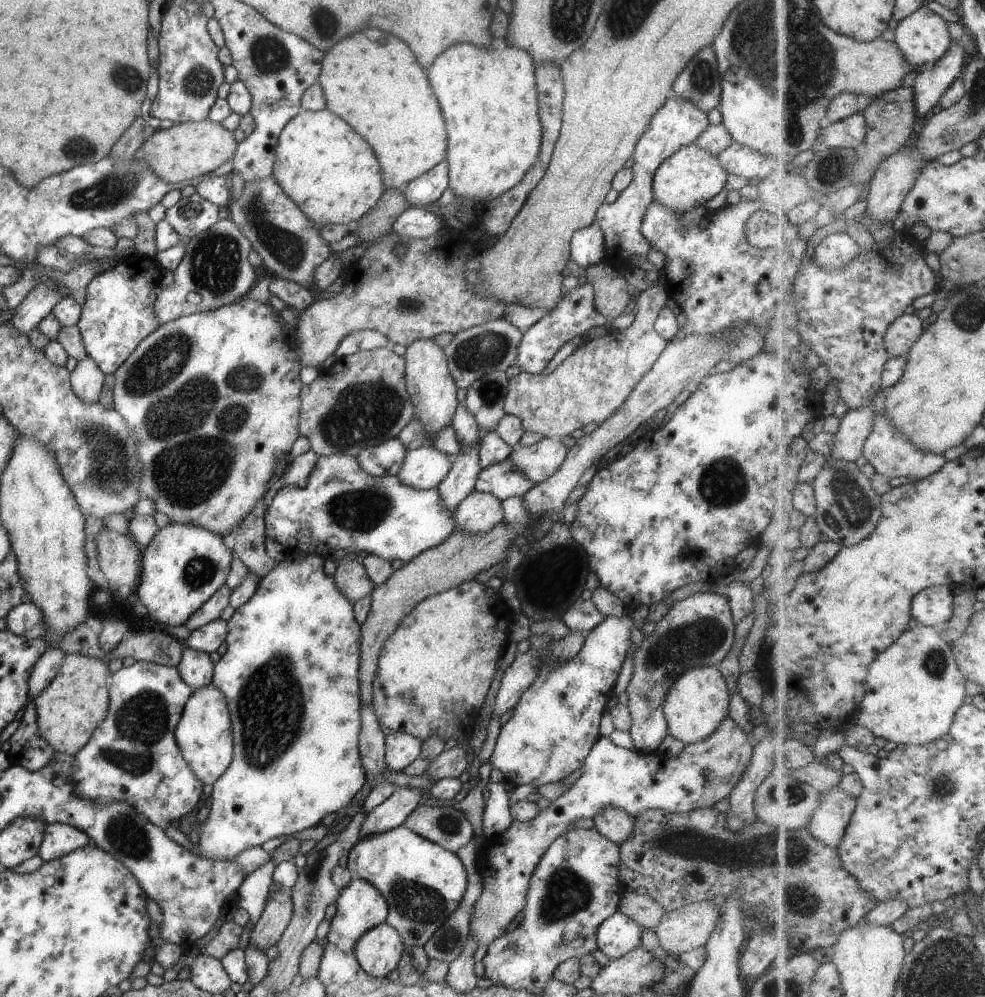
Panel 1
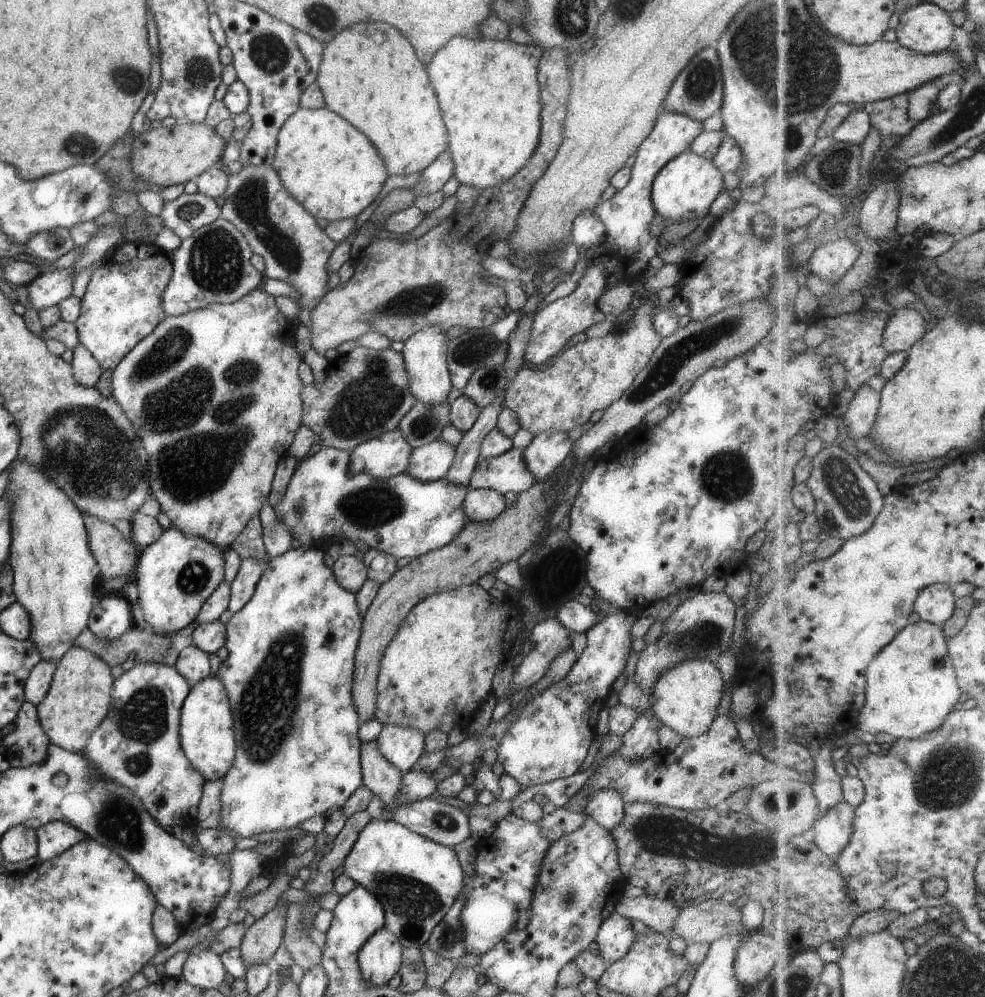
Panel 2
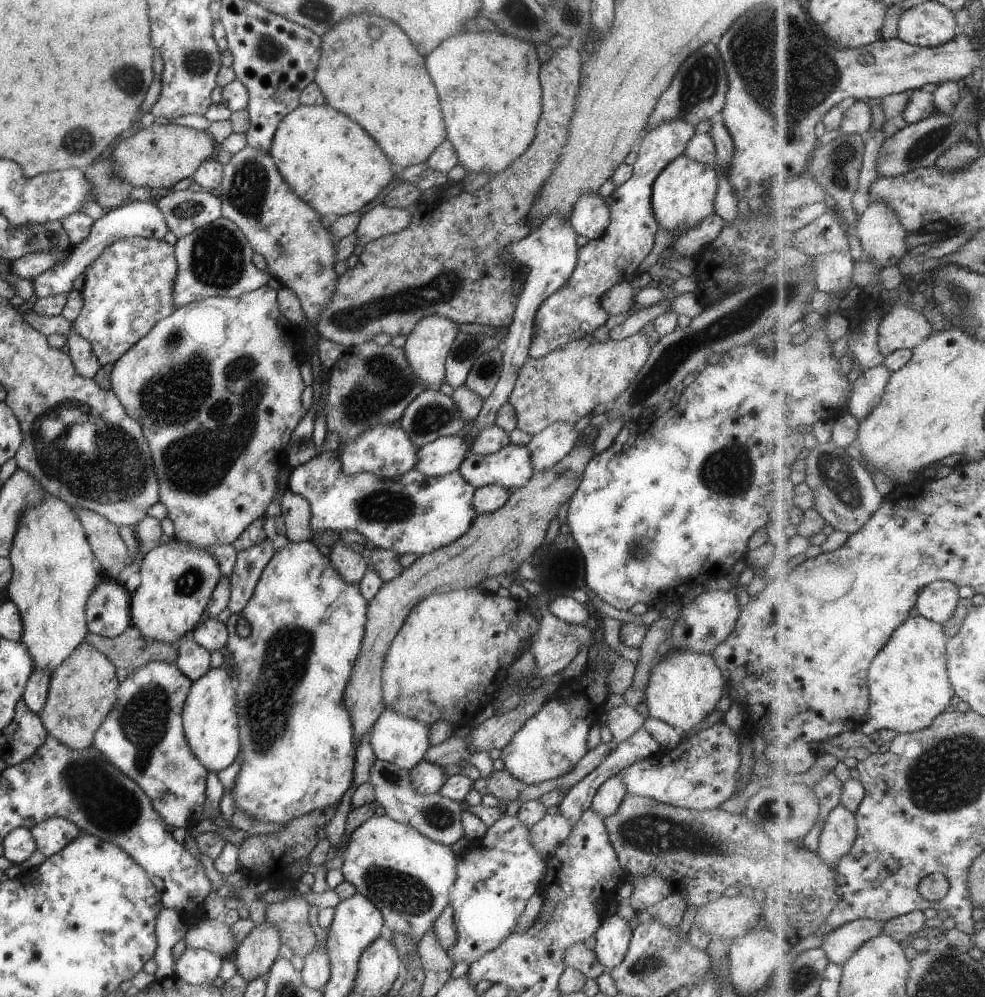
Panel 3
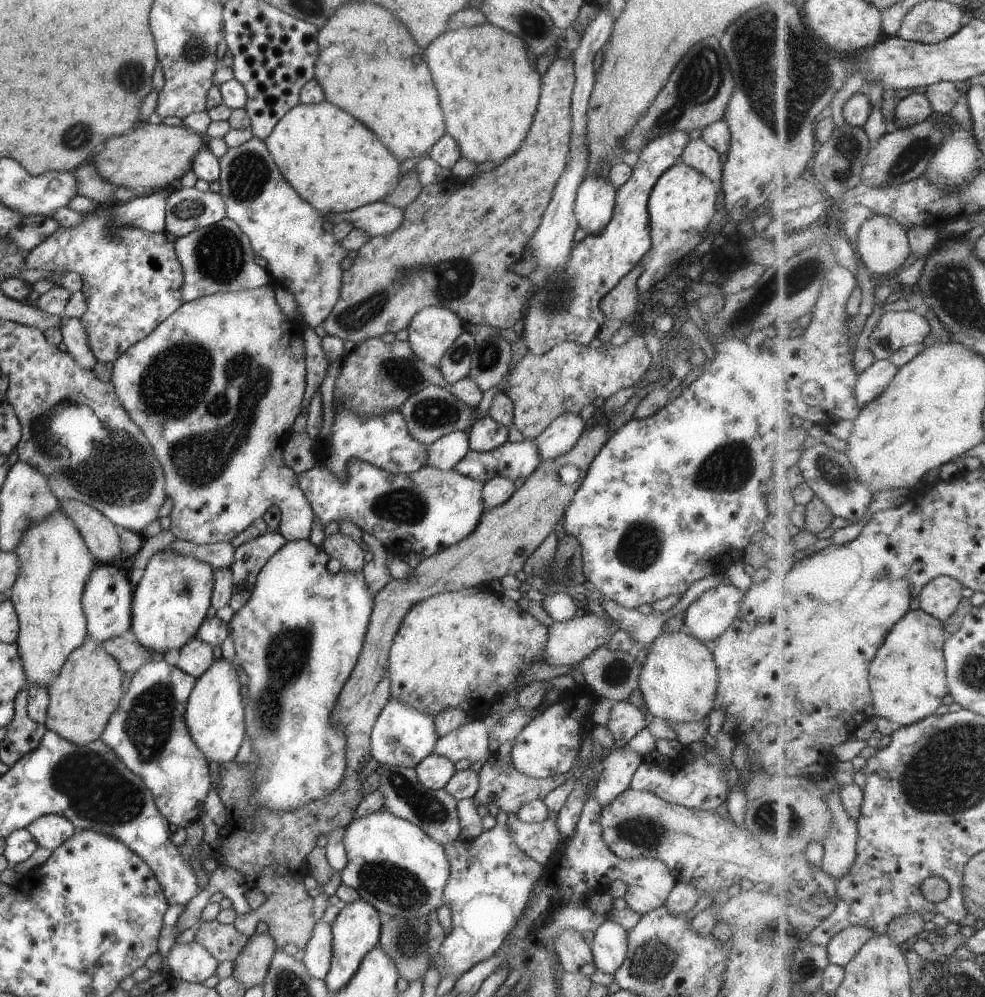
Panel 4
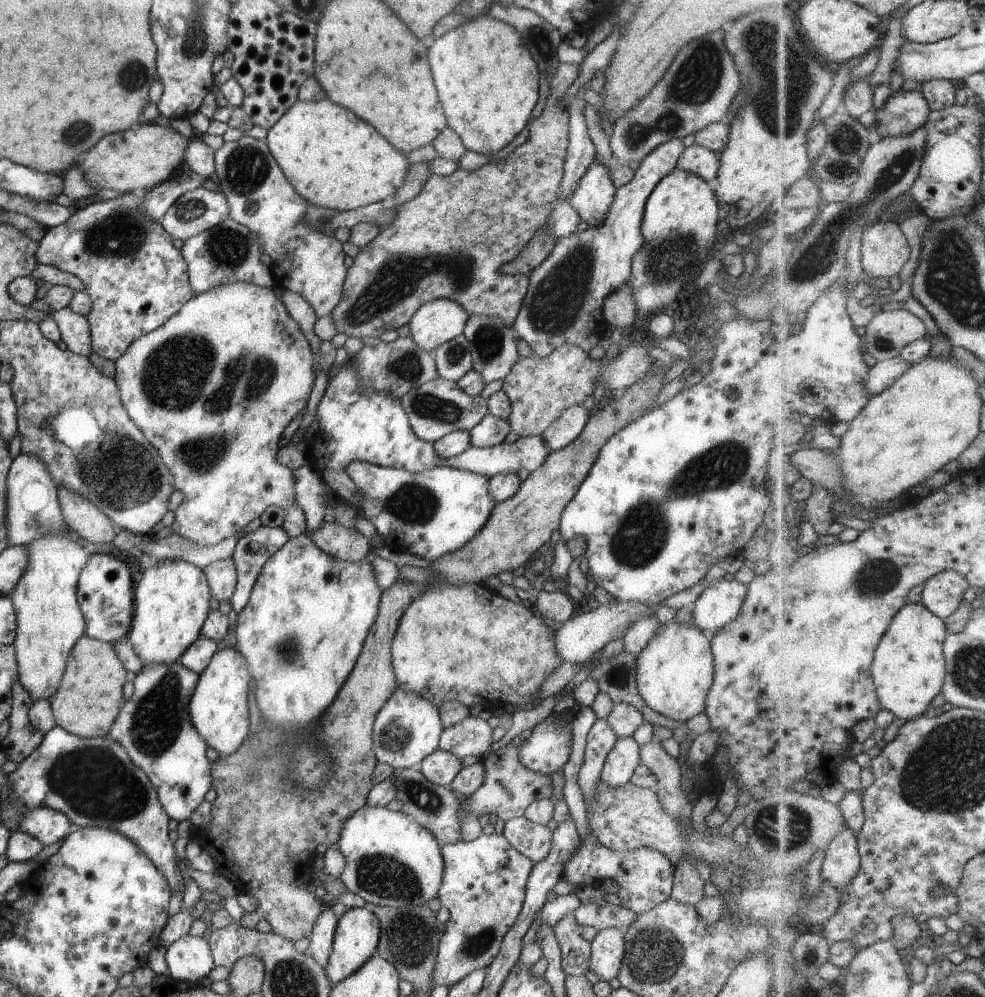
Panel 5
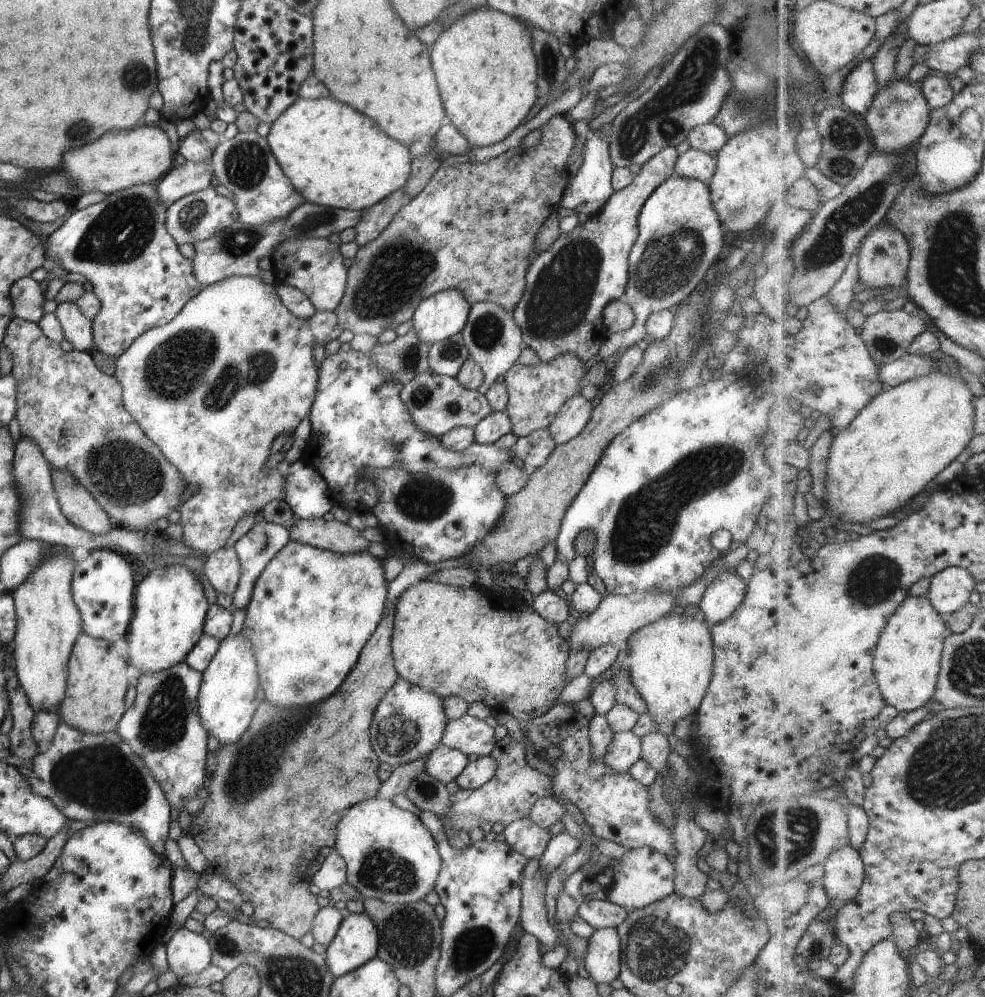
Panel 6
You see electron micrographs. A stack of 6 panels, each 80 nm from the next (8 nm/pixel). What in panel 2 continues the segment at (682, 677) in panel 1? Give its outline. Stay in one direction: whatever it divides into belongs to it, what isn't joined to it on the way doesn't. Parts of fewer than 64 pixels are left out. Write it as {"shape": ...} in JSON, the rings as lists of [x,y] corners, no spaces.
{"shape":[[[691,659],[667,667],[657,677],[650,690],[650,712],[668,729],[682,738],[696,737],[707,730],[715,718],[715,710],[721,700],[723,682],[713,660]]]}

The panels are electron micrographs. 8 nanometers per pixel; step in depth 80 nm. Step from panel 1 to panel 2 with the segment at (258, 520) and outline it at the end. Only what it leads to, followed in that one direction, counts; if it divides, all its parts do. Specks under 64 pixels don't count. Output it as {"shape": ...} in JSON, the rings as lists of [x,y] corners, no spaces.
{"shape":[[[258,514],[247,521],[245,528],[227,547],[234,550],[241,559],[255,557],[256,559],[263,559],[265,562],[269,560],[269,556],[263,549],[263,541],[261,541],[261,523],[259,523]]]}

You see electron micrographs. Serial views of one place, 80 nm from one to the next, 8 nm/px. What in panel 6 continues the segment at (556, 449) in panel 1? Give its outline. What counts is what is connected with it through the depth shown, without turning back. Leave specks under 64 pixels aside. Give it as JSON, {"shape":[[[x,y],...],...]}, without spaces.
{"shape":[[[581,393],[565,400],[547,426],[555,444],[561,444],[573,438],[587,424],[592,408],[591,401],[583,398]]]}

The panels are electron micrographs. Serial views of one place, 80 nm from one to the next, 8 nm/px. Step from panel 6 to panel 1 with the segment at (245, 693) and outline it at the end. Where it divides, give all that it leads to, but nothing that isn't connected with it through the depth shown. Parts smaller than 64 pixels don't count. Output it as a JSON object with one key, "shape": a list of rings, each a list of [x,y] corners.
{"shape":[[[211,682],[196,688],[185,701],[174,737],[182,758],[202,784],[215,782],[229,766],[232,757],[230,714],[223,693]]]}

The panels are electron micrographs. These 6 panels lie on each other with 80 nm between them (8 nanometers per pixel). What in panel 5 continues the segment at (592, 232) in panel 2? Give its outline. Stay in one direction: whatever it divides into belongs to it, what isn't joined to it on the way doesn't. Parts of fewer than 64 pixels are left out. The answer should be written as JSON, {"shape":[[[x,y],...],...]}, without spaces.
{"shape":[[[593,158],[586,167],[567,202],[588,226],[598,225],[606,217],[616,188],[609,176],[609,166],[597,163]]]}

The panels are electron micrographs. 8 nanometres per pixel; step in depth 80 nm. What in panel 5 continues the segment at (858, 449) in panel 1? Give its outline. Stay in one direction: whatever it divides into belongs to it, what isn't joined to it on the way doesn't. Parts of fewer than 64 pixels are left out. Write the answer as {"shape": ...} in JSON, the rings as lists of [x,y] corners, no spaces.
{"shape":[[[901,356],[890,361],[878,361],[875,366],[870,368],[866,380],[870,398],[890,389],[896,383],[896,380],[899,380],[901,375],[904,375],[912,366],[913,364]]]}

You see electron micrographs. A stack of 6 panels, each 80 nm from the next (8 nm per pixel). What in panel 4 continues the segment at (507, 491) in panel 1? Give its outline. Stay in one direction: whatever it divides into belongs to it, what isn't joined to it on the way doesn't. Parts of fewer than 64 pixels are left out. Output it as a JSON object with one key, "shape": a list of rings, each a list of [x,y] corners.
{"shape":[[[533,439],[521,442],[505,441],[497,448],[475,452],[468,450],[452,467],[463,476],[484,483],[494,476],[513,482],[526,479],[540,463]]]}

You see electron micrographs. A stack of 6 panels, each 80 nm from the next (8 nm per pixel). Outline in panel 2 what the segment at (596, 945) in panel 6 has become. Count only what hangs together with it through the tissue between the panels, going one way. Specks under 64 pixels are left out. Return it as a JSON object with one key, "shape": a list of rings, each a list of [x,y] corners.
{"shape":[[[612,912],[599,925],[594,941],[599,956],[610,965],[627,954],[634,936],[630,920]]]}

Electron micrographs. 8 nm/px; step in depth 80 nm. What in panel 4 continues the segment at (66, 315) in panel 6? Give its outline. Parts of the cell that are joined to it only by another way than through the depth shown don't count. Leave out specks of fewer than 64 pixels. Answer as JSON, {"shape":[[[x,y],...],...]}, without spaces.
{"shape":[[[60,318],[57,328],[66,351],[73,357],[73,360],[85,370],[92,370],[97,362],[88,345],[87,335],[83,323],[78,318]]]}

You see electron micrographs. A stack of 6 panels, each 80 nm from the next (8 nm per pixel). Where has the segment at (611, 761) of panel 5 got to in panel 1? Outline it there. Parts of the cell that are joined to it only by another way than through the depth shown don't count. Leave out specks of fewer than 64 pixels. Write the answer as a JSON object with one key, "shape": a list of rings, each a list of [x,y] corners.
{"shape":[[[606,806],[592,816],[592,821],[599,834],[618,846],[631,832],[634,818],[623,809]]]}

